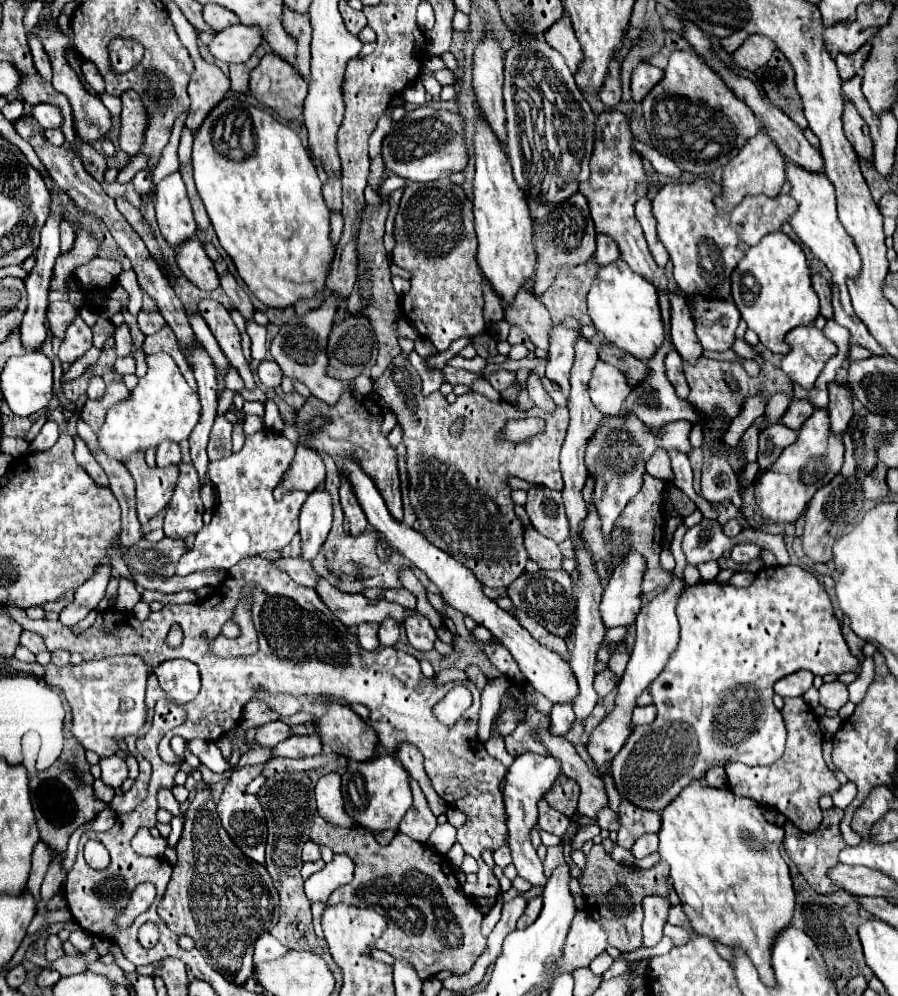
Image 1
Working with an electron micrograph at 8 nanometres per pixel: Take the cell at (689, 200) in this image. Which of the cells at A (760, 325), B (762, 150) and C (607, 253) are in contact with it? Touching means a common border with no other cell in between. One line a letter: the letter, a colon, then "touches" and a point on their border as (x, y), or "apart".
A: touches (742, 257)
B: touches (739, 202)
C: apart

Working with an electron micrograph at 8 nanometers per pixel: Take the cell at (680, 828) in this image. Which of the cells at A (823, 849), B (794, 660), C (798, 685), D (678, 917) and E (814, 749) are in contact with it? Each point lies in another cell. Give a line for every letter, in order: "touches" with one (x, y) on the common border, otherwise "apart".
A: touches (783, 834)
B: touches (680, 791)
C: apart
D: touches (686, 916)
E: touches (743, 796)

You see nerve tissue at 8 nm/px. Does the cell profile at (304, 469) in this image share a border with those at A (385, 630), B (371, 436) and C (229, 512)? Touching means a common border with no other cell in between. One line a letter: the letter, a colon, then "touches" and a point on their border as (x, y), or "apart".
A: apart
B: touches (313, 448)
C: touches (282, 477)

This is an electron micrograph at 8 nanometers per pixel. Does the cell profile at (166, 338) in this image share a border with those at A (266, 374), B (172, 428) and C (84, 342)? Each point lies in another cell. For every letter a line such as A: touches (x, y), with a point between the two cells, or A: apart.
A: apart
B: touches (174, 362)
C: apart

